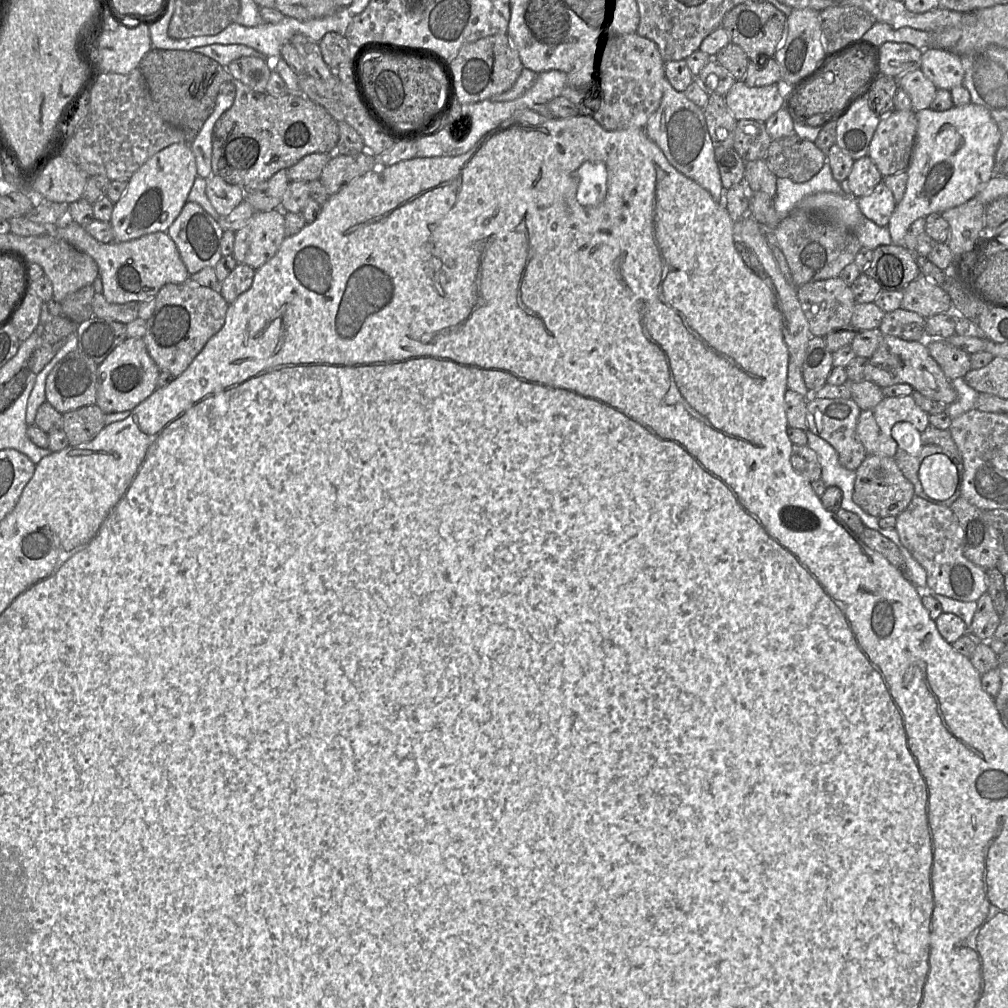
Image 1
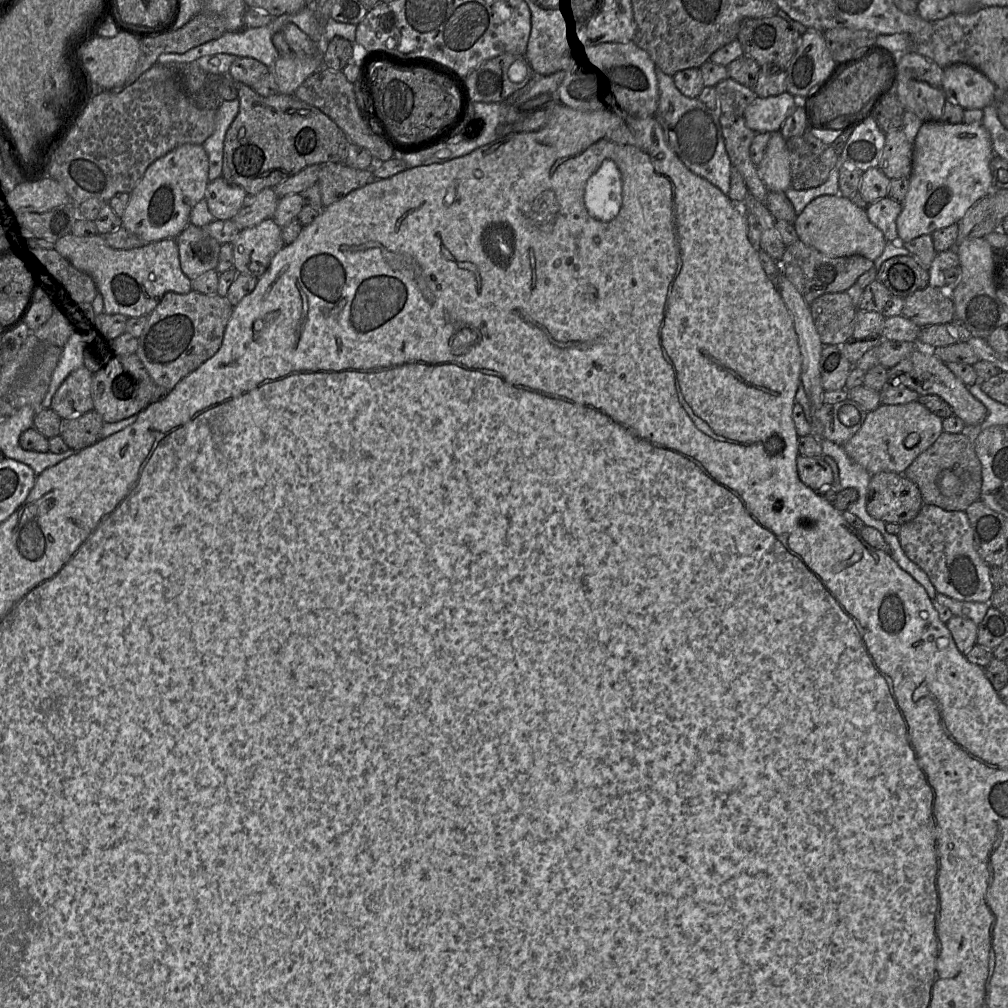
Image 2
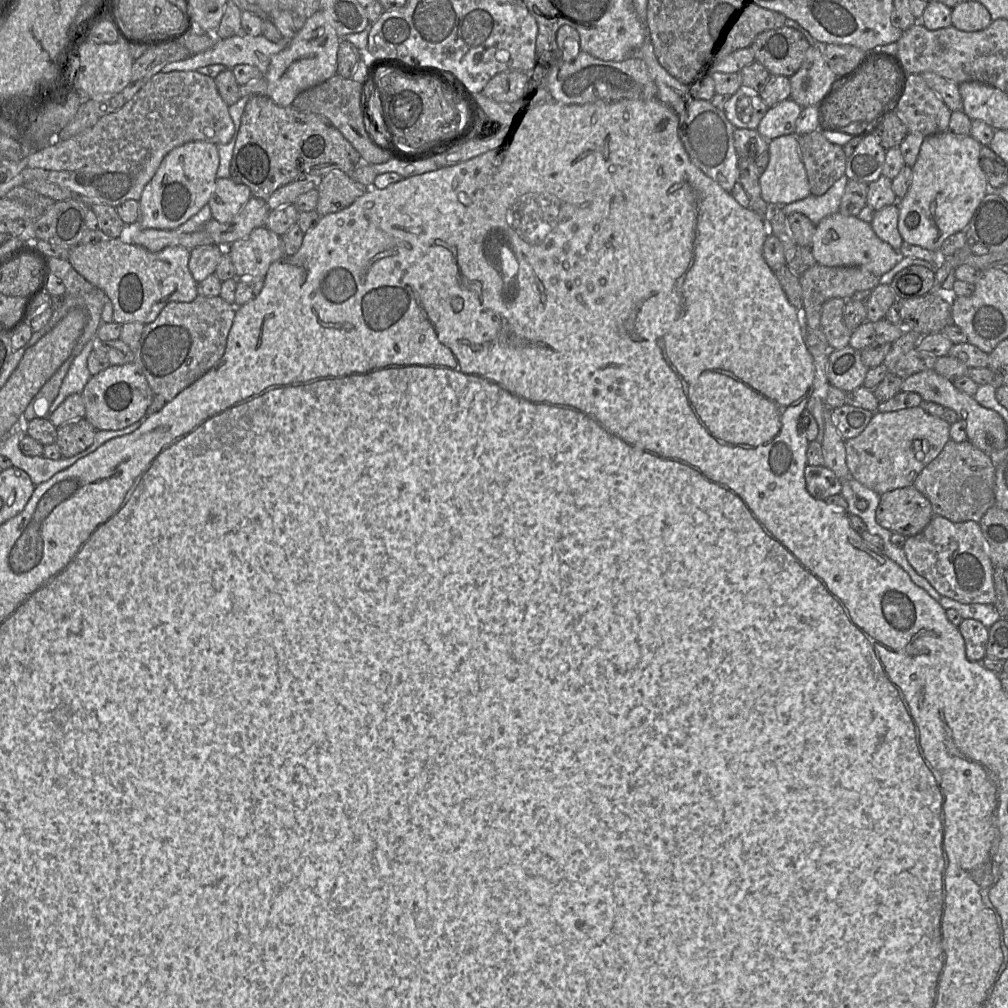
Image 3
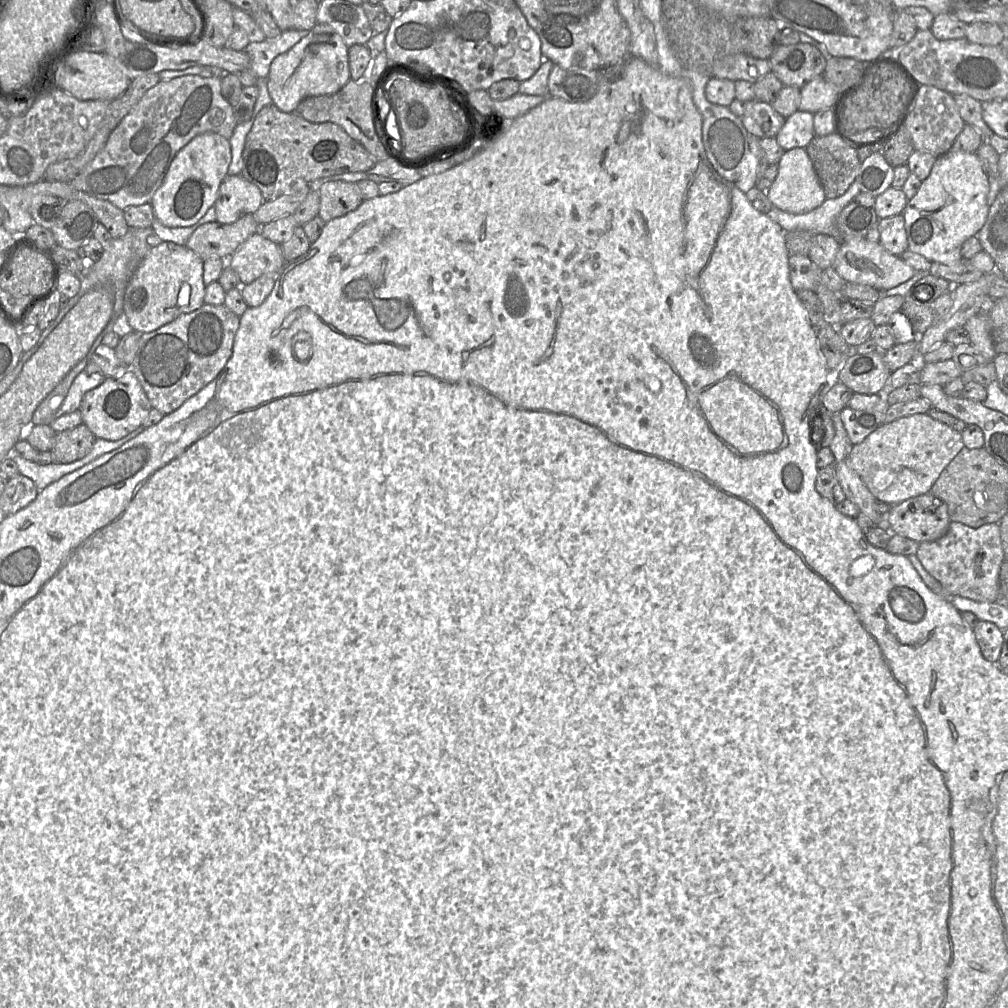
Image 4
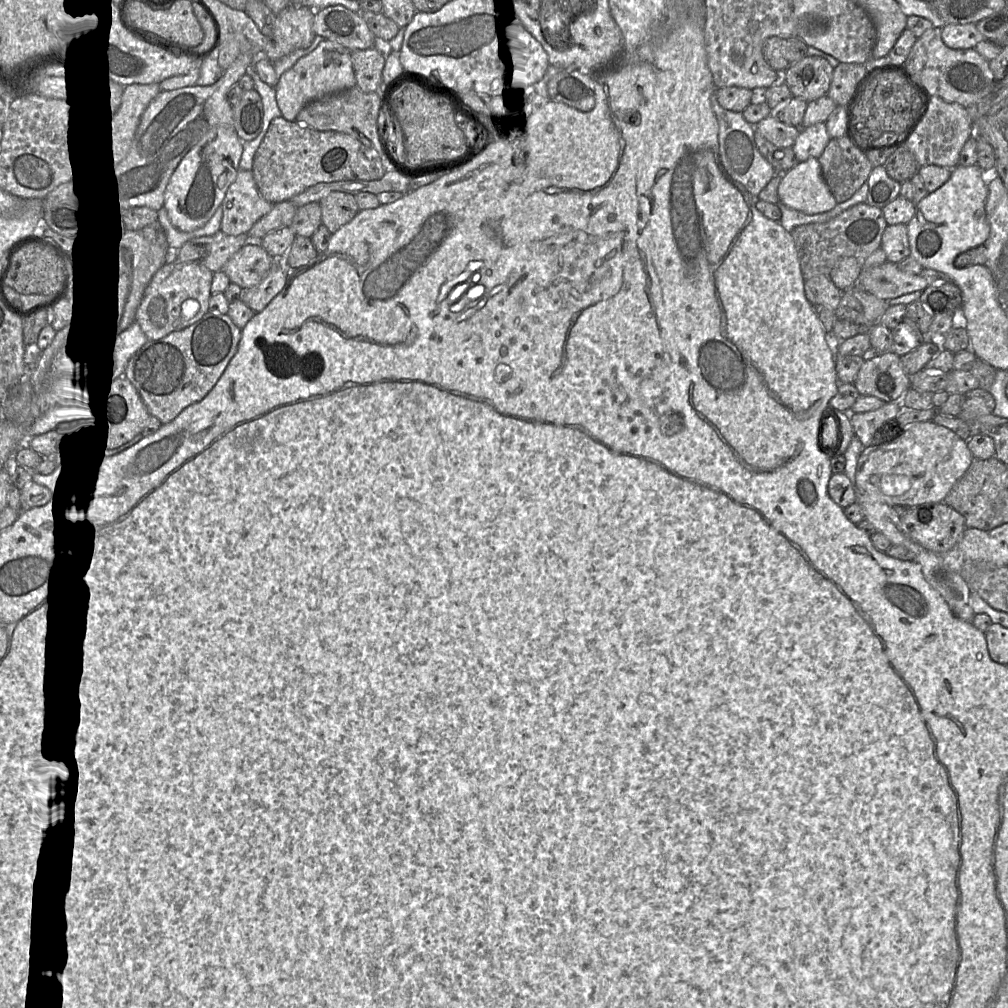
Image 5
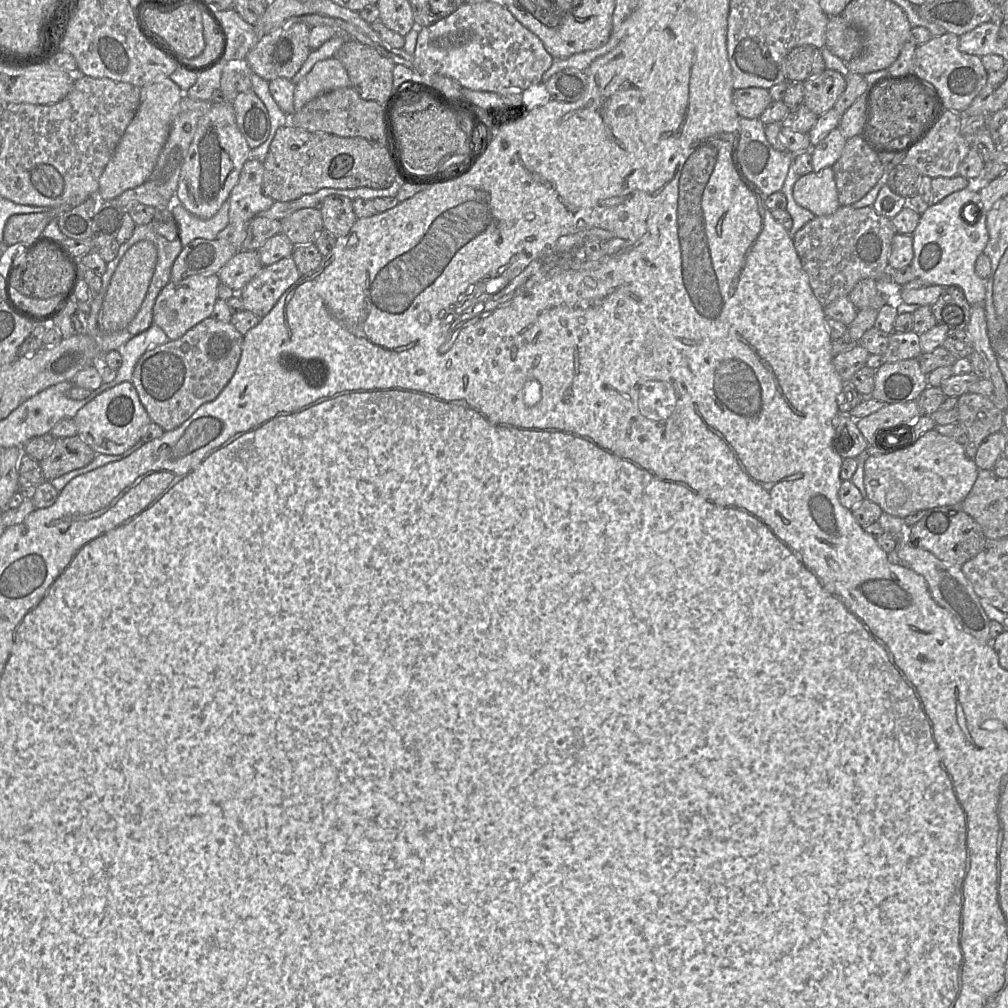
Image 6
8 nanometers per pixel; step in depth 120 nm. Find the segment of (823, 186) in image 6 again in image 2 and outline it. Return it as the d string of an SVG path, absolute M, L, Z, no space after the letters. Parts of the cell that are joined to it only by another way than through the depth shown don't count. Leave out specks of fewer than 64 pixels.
M779 131L771 133L763 159L756 168L768 191L784 193L792 188L786 139Z

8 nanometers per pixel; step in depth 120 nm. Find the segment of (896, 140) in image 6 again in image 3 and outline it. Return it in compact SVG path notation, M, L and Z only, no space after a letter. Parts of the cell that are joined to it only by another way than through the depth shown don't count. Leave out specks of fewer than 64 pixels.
M885 57L871 58L852 79L819 105L820 125L859 136L877 130L884 117L898 104L905 82L903 72L892 60Z

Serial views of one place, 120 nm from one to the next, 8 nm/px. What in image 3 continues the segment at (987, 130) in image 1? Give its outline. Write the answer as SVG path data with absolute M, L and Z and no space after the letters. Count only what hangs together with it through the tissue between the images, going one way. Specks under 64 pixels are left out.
M946 131L926 136L918 158L912 168L912 183L907 194L895 203L899 208L898 231L903 241L938 252L943 242L952 234L964 230L985 195L992 190L981 167L982 144L972 135Z

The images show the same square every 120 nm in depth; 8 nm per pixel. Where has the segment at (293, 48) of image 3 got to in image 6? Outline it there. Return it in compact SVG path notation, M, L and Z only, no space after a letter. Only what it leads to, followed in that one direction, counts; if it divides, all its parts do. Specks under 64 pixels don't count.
M337 57L318 61L312 69L295 84L293 107L299 111L313 98L336 90L351 87L347 70Z

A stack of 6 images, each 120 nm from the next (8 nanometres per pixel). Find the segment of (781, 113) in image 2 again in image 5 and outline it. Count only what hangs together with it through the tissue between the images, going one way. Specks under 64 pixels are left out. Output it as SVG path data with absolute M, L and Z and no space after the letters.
M823 122L806 128L800 128L799 134L792 146L796 159L798 162L802 162L810 157L818 158L830 139L826 125Z

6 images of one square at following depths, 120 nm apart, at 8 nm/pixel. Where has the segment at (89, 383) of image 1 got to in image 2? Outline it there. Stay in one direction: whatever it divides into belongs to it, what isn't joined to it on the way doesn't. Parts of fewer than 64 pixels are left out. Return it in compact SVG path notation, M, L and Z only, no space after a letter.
M85 367L71 372L54 394L51 409L62 419L92 411L92 379L93 373Z

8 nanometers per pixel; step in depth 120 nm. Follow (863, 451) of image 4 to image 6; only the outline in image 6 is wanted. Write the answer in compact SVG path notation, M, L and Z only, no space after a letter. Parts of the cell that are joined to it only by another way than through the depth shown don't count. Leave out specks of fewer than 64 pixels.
M936 429L929 430L922 434L919 438L913 440L911 443L899 448L888 446L888 450L884 454L872 454L870 455L864 464L864 484L867 493L867 498L872 502L876 503L883 512L890 514L895 517L900 517L904 519L905 517L918 512L918 511L927 511L929 509L943 507L943 506L952 506L955 504L960 504L967 497L971 491L977 476L978 476L978 467L973 459L969 458L965 452L963 445L956 442L954 439L941 435Z

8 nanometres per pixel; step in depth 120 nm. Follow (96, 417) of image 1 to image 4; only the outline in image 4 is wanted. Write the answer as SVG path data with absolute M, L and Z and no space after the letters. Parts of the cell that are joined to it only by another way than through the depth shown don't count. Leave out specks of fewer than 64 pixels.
M84 424L57 433L51 452L54 462L68 464L85 457L93 447L96 437Z

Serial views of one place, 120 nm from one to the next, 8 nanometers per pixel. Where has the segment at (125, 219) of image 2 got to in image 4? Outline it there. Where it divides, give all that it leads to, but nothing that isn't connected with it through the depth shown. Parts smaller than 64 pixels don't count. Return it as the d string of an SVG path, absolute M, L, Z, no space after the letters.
M214 132L194 137L175 155L163 184L151 200L155 218L168 227L194 225L214 205L231 159L229 139Z

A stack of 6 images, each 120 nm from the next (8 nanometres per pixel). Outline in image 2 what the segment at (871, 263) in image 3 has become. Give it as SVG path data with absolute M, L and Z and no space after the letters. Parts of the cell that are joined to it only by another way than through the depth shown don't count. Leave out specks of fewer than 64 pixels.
M822 195L813 199L796 217L793 226L800 241L830 257L861 255L874 262L883 253L887 243L883 233L870 222L865 210L841 195Z

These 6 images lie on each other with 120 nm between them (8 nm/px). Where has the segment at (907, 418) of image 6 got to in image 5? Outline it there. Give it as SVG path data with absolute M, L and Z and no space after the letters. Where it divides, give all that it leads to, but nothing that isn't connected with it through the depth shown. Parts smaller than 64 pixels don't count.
M888 402L876 410L850 413L854 435L864 447L874 445L875 432L887 421L895 419L903 410L900 402Z

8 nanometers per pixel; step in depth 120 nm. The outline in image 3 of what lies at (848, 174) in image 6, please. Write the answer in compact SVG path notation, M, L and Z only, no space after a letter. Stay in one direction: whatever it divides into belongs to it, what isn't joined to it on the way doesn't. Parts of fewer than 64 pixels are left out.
M821 132L798 136L811 195L821 196L845 175L847 156L839 144L830 142Z

